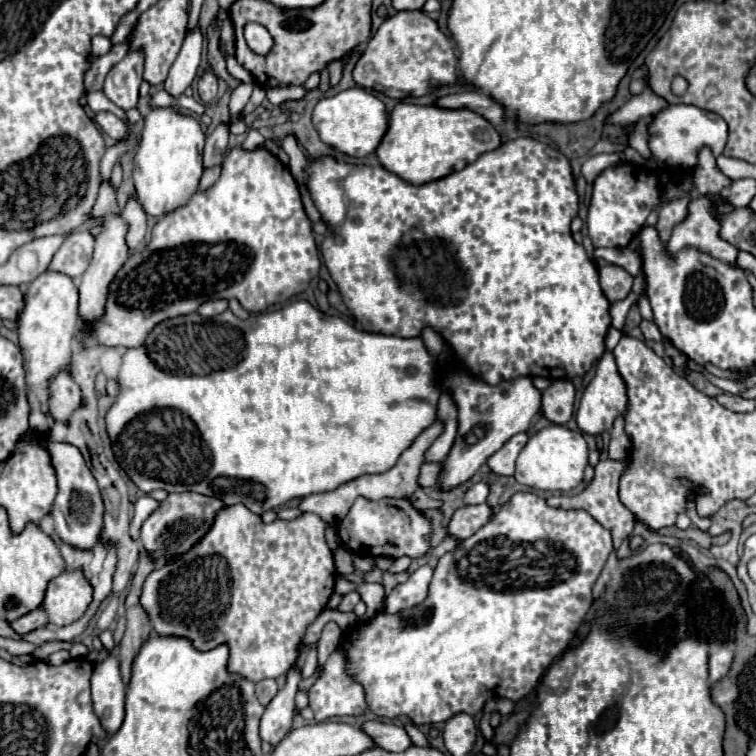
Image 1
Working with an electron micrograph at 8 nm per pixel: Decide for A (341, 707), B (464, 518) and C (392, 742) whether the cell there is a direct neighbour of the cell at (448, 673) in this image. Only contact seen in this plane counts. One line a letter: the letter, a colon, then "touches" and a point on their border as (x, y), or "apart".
A: touches (353, 678)
B: touches (476, 531)
C: touches (384, 719)

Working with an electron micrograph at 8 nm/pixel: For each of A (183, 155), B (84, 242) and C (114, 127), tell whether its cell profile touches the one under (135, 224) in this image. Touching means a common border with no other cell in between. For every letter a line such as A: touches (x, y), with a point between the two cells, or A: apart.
A: touches (142, 208)
B: apart
C: apart

